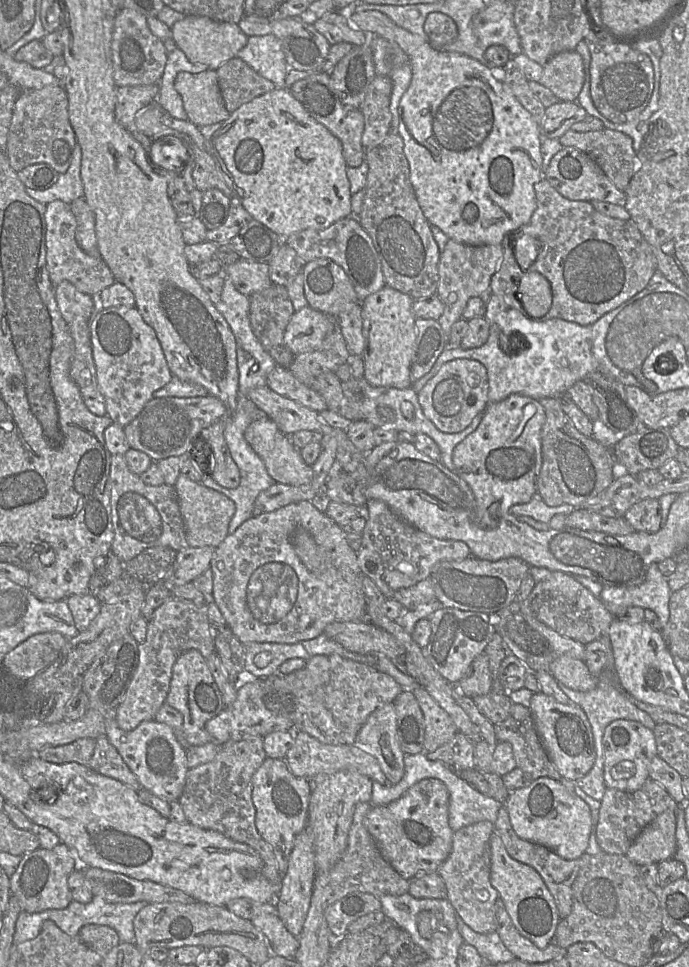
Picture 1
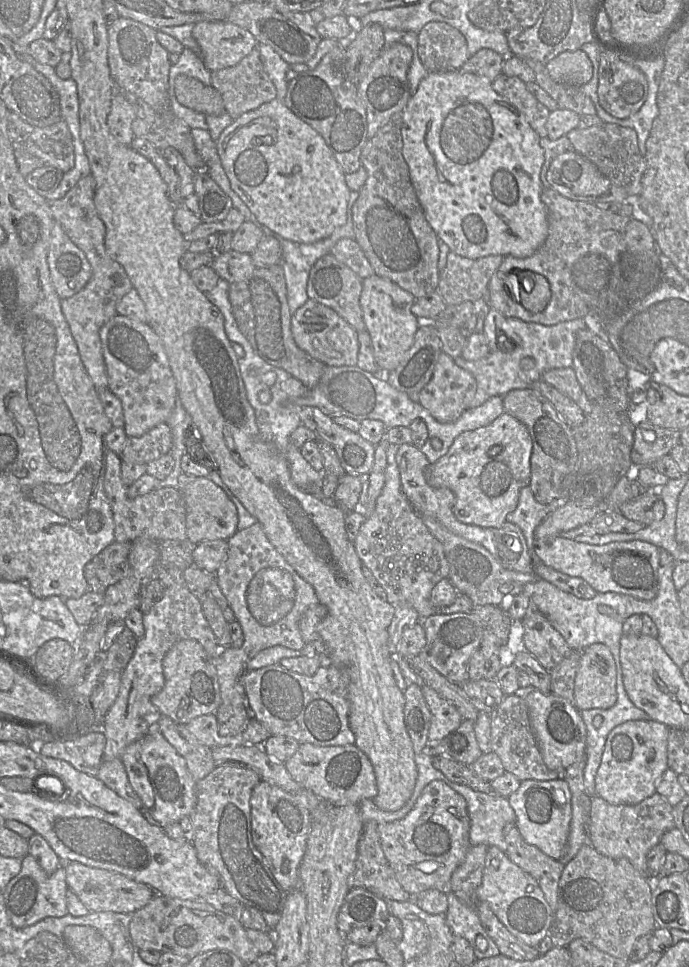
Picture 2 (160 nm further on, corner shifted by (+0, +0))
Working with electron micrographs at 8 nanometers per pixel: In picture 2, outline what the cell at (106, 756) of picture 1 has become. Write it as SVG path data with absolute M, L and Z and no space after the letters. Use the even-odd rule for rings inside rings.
M121 759L103 760L97 777L107 787L142 812L143 802L133 789Z

